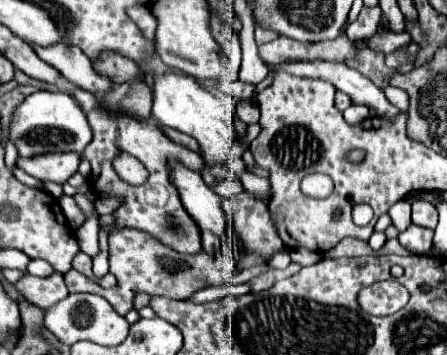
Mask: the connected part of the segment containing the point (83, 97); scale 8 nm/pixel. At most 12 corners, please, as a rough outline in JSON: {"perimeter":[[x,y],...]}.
{"perimeter":[[75,88],[73,96],[83,104],[85,112],[91,110],[95,98],[87,90]]}

